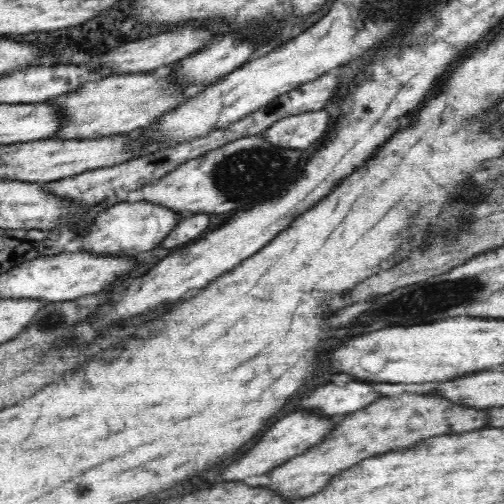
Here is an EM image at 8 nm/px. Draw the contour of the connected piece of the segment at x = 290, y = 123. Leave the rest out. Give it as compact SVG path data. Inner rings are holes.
M325 109L287 116L272 124L264 132L264 137L276 147L306 150L314 142L322 140L322 136L331 128L333 120Z

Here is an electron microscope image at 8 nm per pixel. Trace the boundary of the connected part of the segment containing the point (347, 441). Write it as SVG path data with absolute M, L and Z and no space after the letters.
M402 394L398 398L378 398L368 408L362 408L350 416L346 416L320 444L308 448L304 454L294 456L284 462L280 468L270 472L270 488L286 498L304 498L316 492L322 492L332 478L340 472L360 464L362 460L392 452L392 450L408 450L440 434L458 434L472 432L488 424L488 412L478 408L466 408L460 404L452 404L440 394Z

